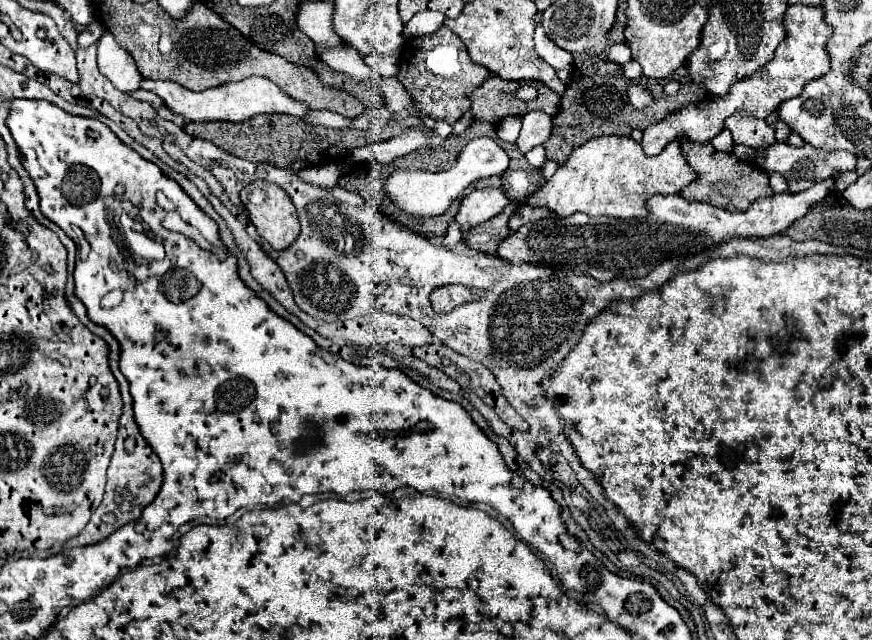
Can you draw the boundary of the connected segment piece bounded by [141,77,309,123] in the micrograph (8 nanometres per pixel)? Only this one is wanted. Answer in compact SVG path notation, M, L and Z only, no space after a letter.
M247 77L243 81L219 85L215 89L207 89L207 91L201 91L201 93L189 91L181 85L171 83L171 81L153 81L153 79L143 79L141 89L147 89L147 91L159 95L173 113L183 115L187 121L243 123L243 121L251 119L253 115L261 115L261 113L289 113L289 115L295 115L295 117L303 117L303 113L309 111L303 103L295 103L275 83L271 83L265 77Z

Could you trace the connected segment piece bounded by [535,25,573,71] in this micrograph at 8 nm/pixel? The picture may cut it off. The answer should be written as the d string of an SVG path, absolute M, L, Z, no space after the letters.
M537 25L535 29L535 51L539 53L539 57L549 63L551 67L555 67L557 71L561 69L573 69L573 57L569 51L563 51L561 47L557 47L551 39L547 39L545 31L541 25Z

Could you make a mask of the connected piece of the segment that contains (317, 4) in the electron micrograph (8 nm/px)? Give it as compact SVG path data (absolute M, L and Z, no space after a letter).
M307 1L299 9L299 27L321 49L335 49L341 45L339 35L331 29L331 1Z

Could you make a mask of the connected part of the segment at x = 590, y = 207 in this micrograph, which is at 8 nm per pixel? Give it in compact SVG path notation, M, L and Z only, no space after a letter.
M603 135L587 141L579 149L573 149L571 157L555 171L555 175L539 187L527 203L531 207L547 207L559 217L569 217L575 211L599 217L645 217L645 201L657 193L679 193L695 179L695 171L683 161L679 153L679 141L669 143L663 153L647 157L637 141L631 137Z

